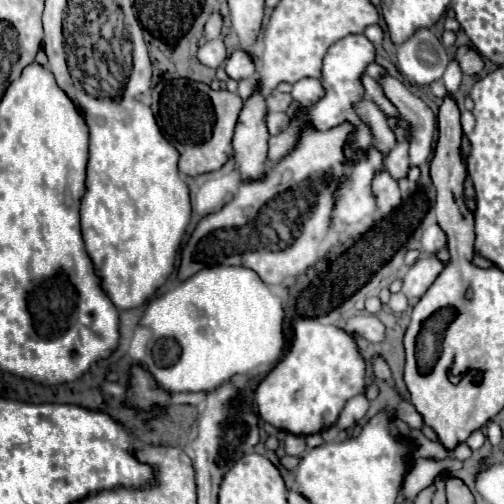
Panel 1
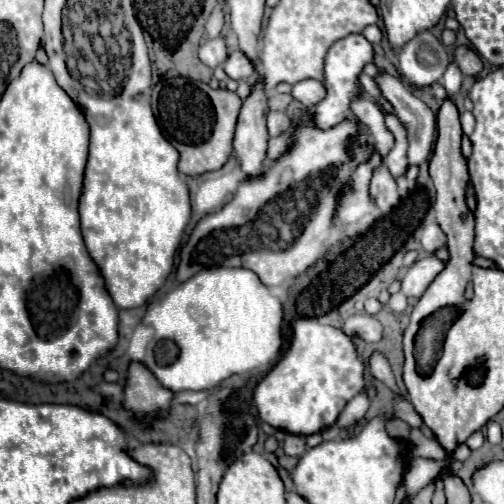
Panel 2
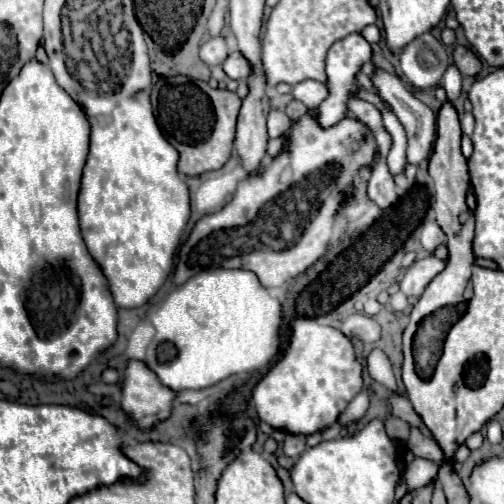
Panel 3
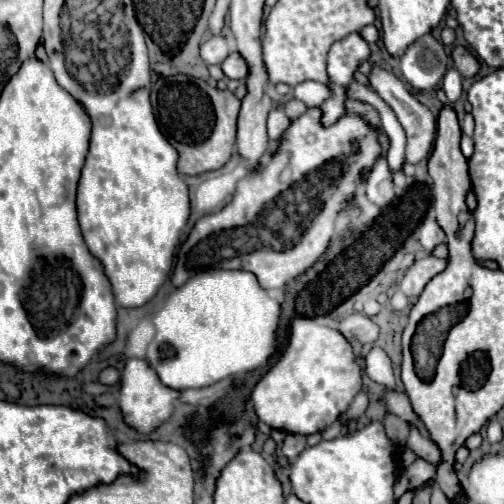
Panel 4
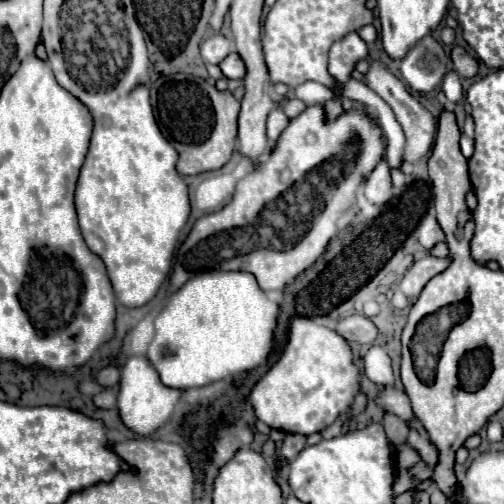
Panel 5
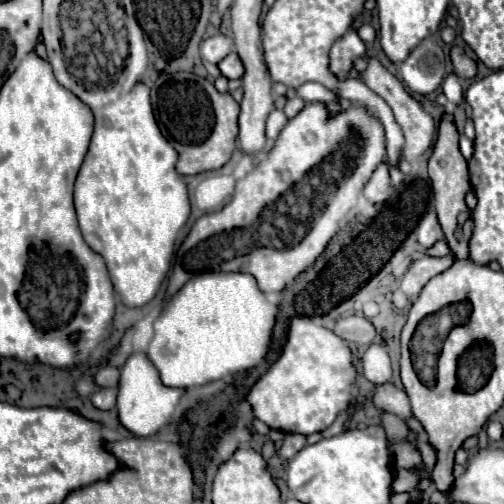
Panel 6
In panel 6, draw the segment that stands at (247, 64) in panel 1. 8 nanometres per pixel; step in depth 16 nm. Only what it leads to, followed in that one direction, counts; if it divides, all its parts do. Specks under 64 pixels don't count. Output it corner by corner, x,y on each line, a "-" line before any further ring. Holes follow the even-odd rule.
236,52
228,54
228,56
218,64
218,68
222,70
222,74
224,74
226,78
242,78
242,76
244,76
244,64
242,64
242,60
240,60
240,56
238,56

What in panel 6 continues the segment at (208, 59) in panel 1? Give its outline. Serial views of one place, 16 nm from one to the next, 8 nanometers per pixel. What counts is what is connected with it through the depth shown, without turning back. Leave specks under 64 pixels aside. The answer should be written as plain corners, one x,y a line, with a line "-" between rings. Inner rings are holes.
224,34
210,36
208,40
200,44
200,54
206,62
218,64
220,60
224,60
230,54
230,38
226,38

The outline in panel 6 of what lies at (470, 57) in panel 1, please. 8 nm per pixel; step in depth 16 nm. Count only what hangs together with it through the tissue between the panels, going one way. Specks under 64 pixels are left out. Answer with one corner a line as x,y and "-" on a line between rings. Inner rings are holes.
454,46
452,52
450,52
450,58
452,58
452,64
454,64
454,72
460,76
460,78
474,78
476,76
476,62
464,52
464,48
460,46

